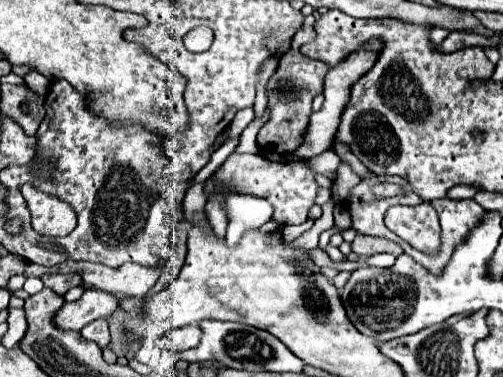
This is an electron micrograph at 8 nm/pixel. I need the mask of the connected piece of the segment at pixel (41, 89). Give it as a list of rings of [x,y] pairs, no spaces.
[[[29,72],[27,76],[25,76],[25,82],[27,82],[27,86],[39,96],[39,98],[45,98],[47,96],[47,90],[49,90],[49,82],[47,82],[47,78],[41,78],[41,74],[39,72]]]

